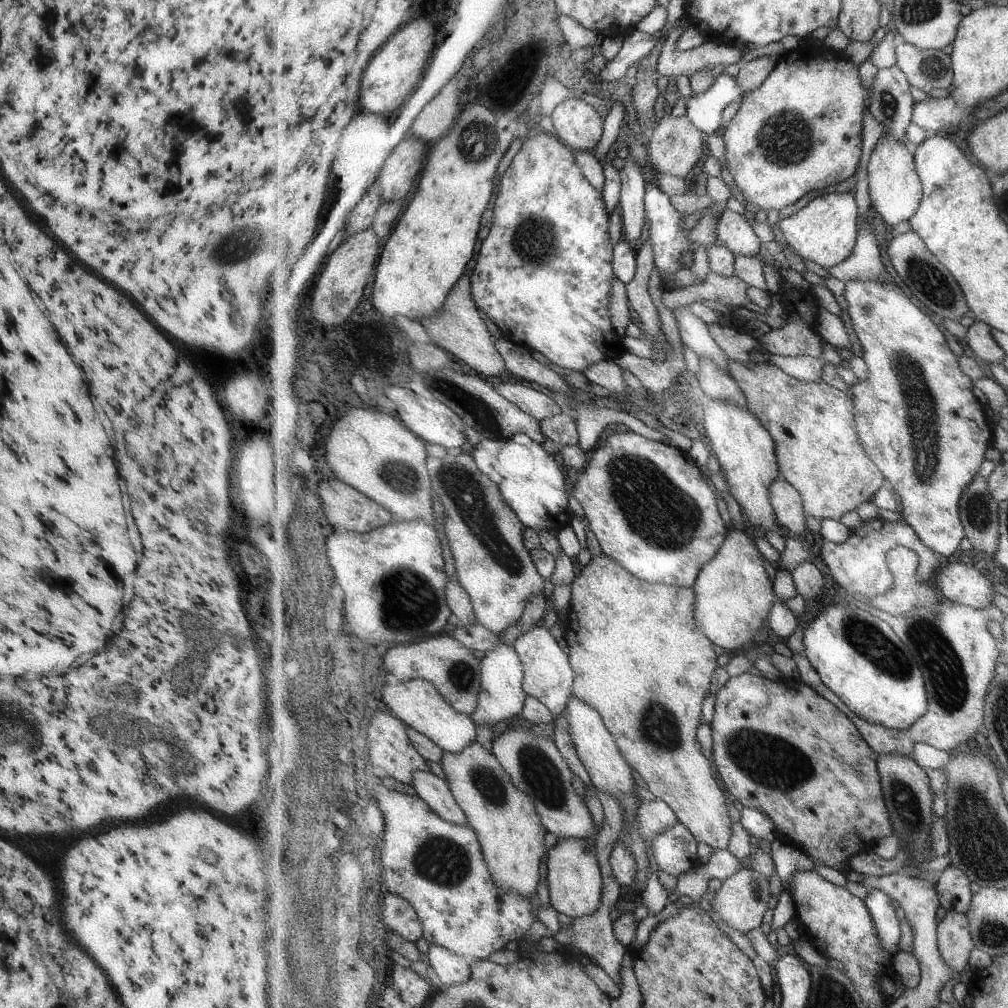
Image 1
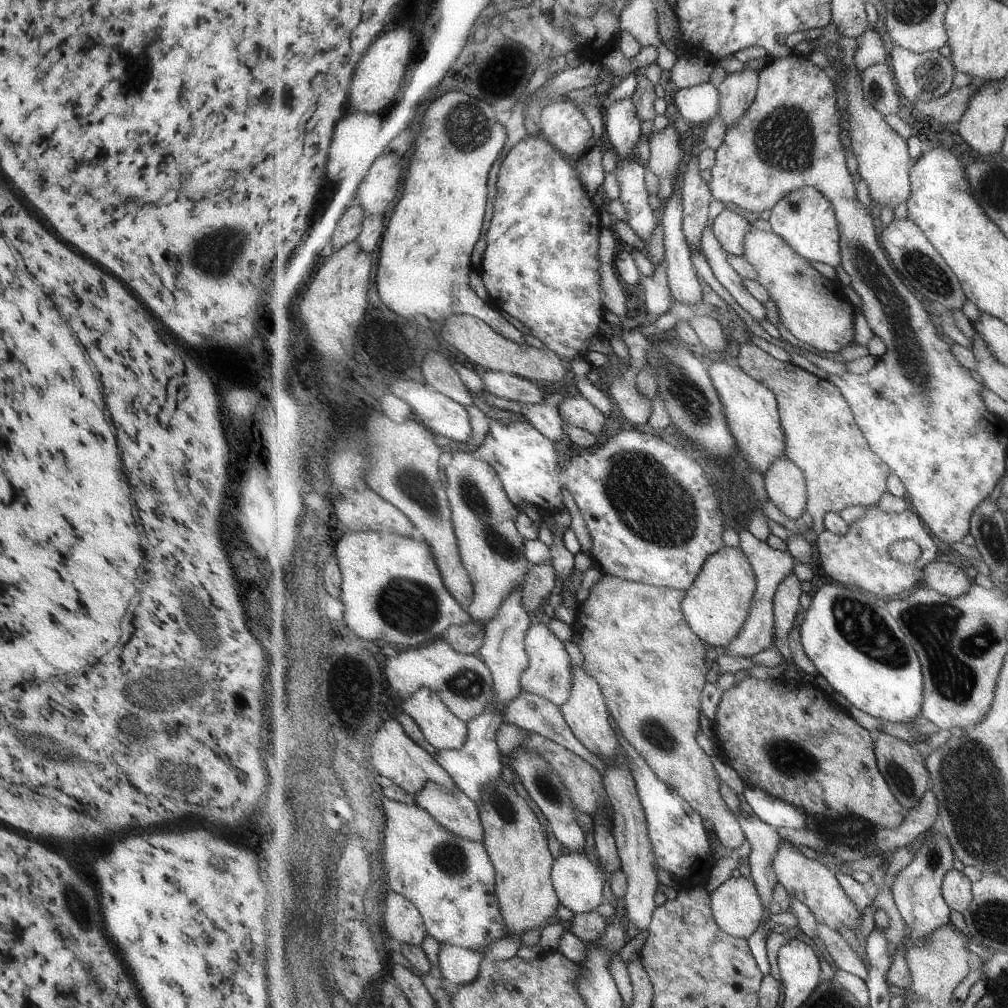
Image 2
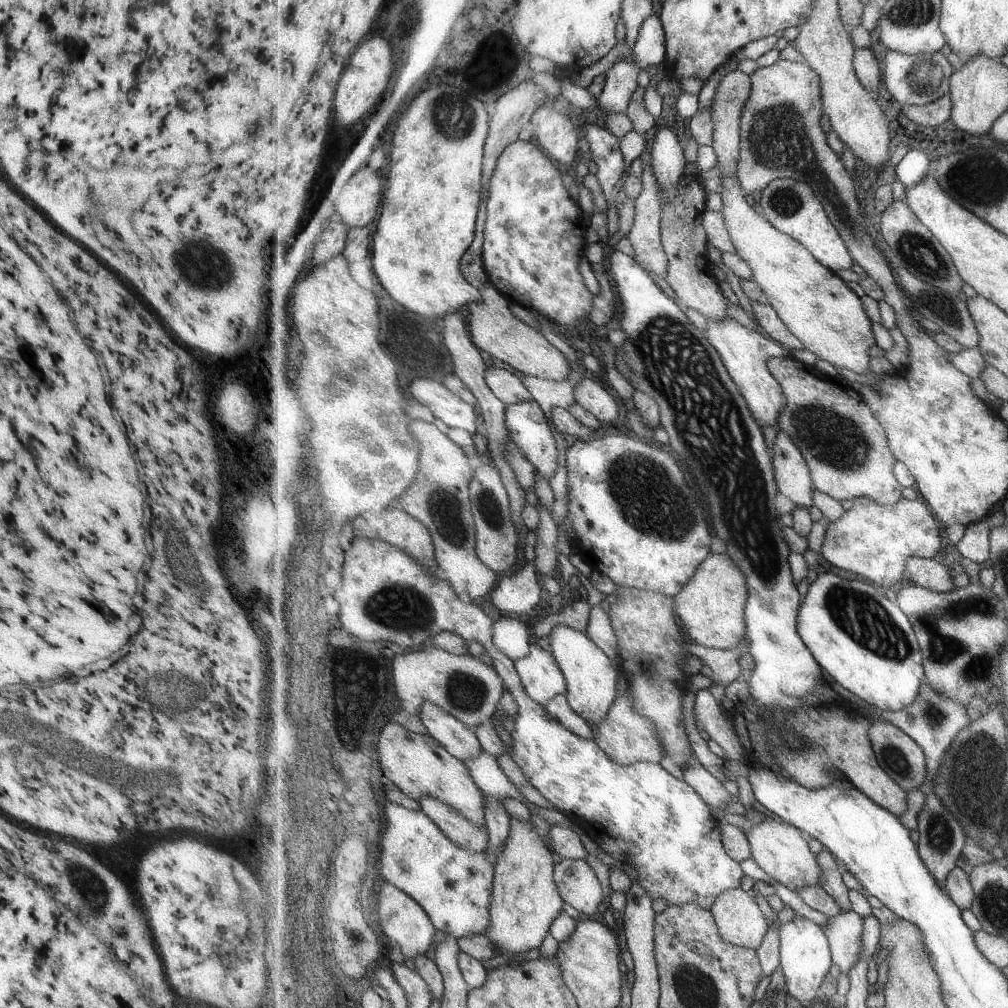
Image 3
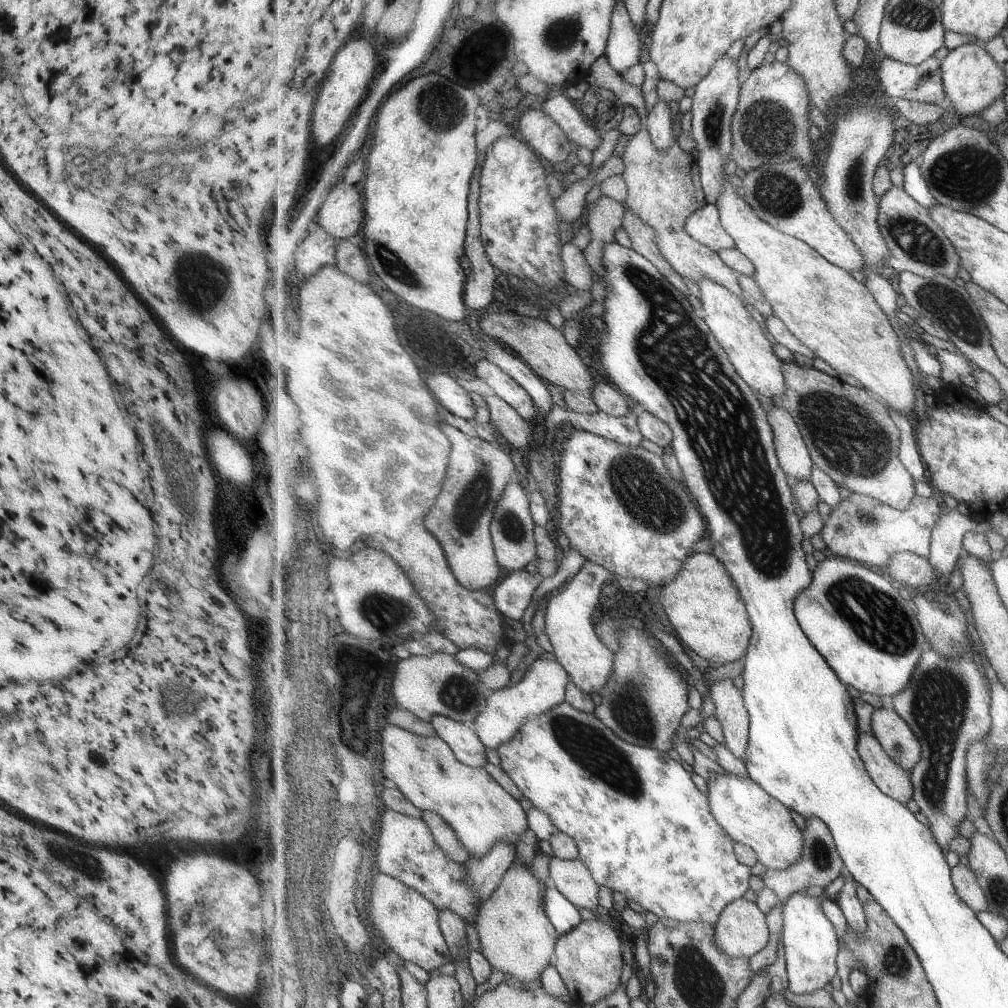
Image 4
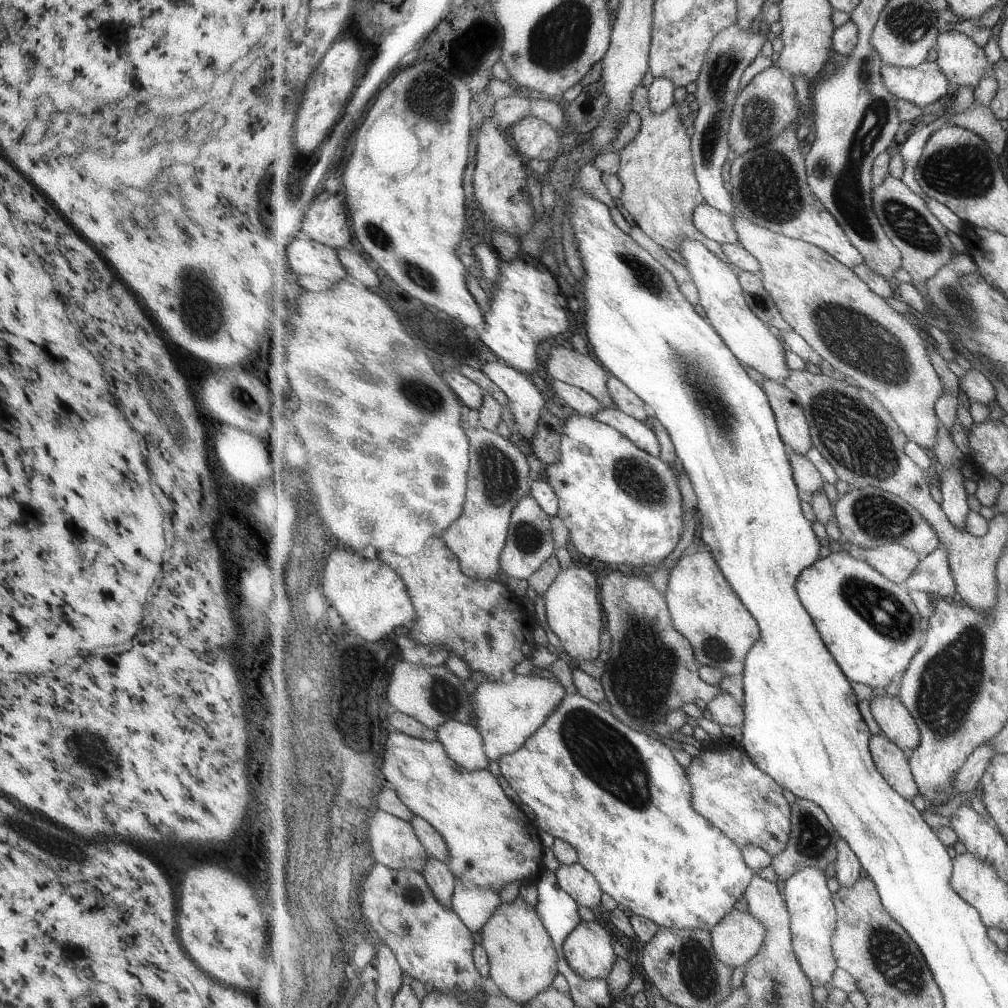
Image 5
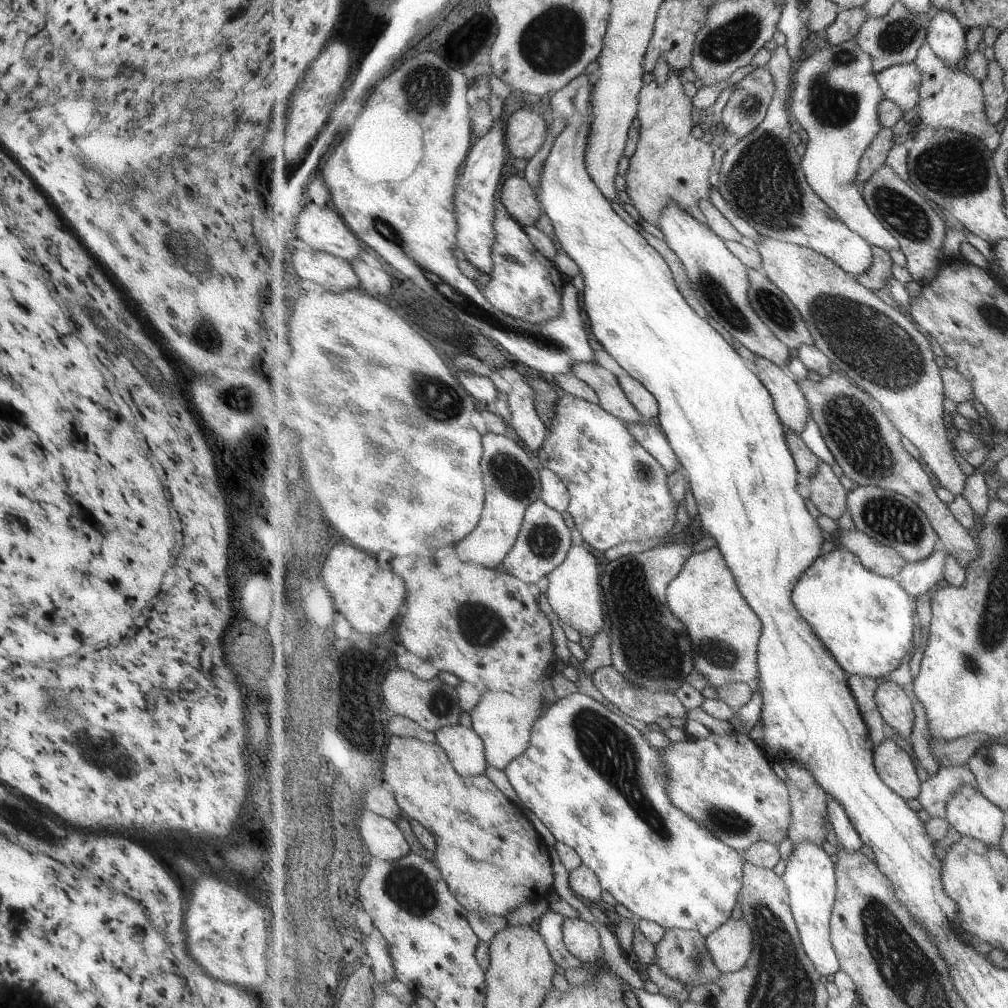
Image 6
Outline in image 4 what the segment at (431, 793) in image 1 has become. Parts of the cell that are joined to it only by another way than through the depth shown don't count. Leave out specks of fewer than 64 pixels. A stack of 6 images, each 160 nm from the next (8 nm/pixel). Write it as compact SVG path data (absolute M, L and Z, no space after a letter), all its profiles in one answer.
M425 811L422 817L432 828L437 844L447 853L447 856L456 863L465 864L472 852L461 842L456 830L436 812Z

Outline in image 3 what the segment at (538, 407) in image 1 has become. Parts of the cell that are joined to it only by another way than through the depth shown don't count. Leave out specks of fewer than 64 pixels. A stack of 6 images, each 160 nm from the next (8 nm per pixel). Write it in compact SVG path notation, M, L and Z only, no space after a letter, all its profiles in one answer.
M487 368L485 380L495 395L509 407L515 407L525 399L533 398L523 380L517 374L507 371L507 368Z

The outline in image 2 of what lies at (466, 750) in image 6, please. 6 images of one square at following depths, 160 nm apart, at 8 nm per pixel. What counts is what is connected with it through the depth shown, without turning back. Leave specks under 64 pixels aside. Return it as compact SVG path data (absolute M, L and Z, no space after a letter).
M421 687L414 695L404 698L402 708L405 713L412 716L423 729L427 740L439 750L458 749L464 746L468 739L469 727L461 717L458 717L448 704L429 687Z

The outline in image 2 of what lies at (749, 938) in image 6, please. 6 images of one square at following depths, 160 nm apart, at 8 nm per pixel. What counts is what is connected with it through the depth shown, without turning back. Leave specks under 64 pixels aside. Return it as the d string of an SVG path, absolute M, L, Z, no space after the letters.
M743 875L729 878L711 895L716 921L725 932L748 939L759 927L763 927L767 912L752 878Z

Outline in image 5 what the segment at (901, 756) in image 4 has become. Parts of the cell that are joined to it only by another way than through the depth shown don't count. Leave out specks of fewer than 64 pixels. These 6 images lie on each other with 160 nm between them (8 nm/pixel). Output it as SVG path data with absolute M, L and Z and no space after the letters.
M882 695L873 698L870 706L872 716L882 733L897 743L897 746L907 753L919 746L920 728L916 718L901 699Z

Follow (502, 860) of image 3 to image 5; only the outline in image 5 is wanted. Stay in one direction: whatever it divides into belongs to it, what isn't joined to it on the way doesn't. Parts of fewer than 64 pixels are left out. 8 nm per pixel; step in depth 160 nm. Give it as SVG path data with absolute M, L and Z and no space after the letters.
M519 895L512 903L501 903L482 928L482 945L490 958L490 978L498 990L522 1005L552 986L560 972L560 954L552 934L536 907L531 908Z

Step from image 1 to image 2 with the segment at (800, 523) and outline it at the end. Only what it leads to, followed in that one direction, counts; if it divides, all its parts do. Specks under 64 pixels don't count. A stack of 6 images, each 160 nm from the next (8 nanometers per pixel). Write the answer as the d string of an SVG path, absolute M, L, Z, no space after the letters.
M786 454L764 474L767 497L786 516L803 518L808 510L808 484L805 473Z

